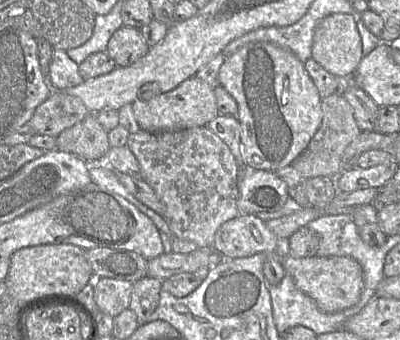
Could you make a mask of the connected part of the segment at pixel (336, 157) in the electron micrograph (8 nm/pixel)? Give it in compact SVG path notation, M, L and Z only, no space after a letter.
M335 93L323 98L321 109L323 113L321 126L305 151L290 164L307 179L325 176L337 178L344 171L343 152L361 134L354 117L353 108L342 94Z

